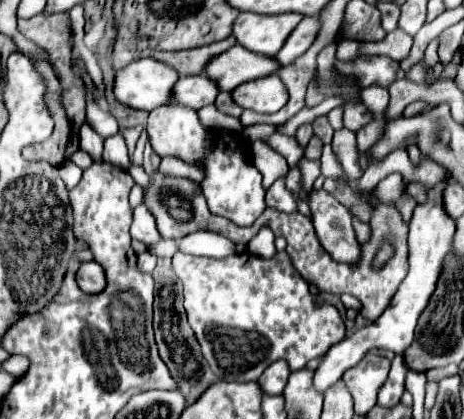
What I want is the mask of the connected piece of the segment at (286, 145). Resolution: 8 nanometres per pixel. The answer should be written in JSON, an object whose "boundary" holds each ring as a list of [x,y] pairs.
{"boundary":[[[275,133],[271,135],[265,143],[269,143],[275,151],[279,151],[287,163],[289,163],[289,169],[293,169],[299,161],[299,145],[295,141],[295,137],[289,137],[289,135],[281,135],[281,133]]]}

